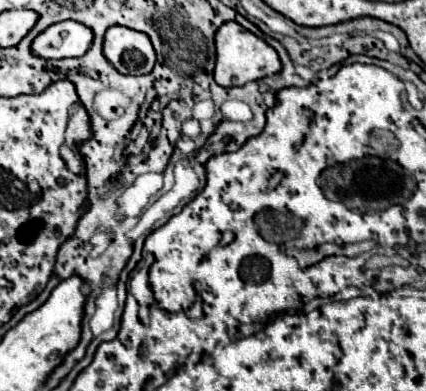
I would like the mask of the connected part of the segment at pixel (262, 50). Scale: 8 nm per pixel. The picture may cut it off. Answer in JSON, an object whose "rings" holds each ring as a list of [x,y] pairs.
{"rings":[[[225,22],[215,32],[215,46],[217,46],[217,60],[213,78],[219,86],[231,88],[231,86],[245,86],[251,80],[259,80],[271,74],[277,74],[281,70],[281,62],[277,52],[261,38],[239,26],[237,22]]]}

